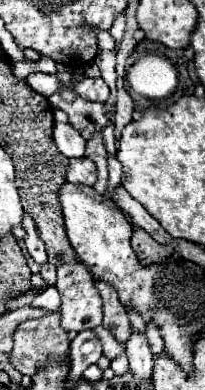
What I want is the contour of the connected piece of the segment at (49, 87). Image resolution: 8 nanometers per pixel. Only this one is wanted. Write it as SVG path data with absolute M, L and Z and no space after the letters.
M33 73L33 75L29 75L27 83L37 93L41 93L43 97L51 97L57 91L57 87L59 87L59 79L55 79L55 75L45 75L45 73Z

